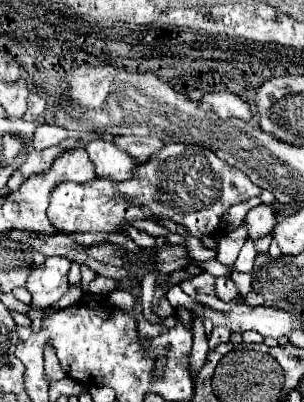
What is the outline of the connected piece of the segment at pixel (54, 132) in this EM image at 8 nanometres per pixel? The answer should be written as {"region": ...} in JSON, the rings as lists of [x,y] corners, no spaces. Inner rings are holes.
{"region":[[[40,124],[34,130],[34,136],[32,136],[32,148],[34,150],[44,150],[48,146],[60,144],[66,138],[68,138],[68,130],[62,130],[54,124]]]}

